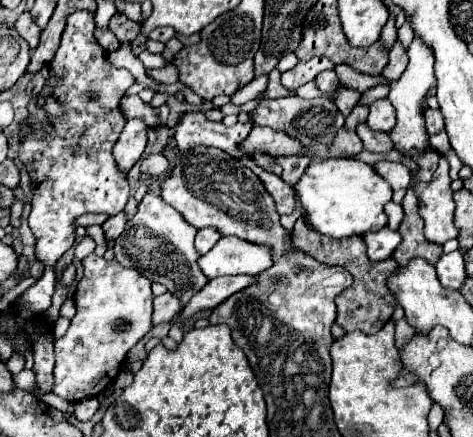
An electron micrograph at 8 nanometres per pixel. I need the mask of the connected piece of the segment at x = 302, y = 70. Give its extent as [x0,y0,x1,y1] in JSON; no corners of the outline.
[282,58,334,90]

